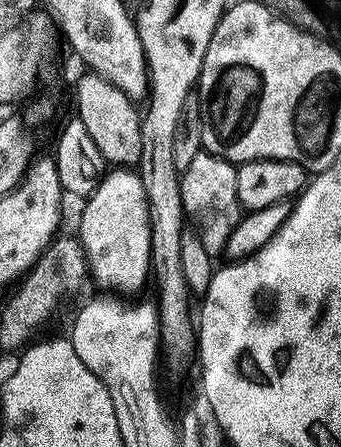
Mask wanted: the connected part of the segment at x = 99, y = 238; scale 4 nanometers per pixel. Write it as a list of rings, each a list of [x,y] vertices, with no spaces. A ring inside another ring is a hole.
[[[133,169],[110,170],[101,180],[99,189],[95,189],[95,193],[89,196],[84,207],[79,240],[85,251],[88,274],[92,282],[97,282],[105,290],[102,292],[112,293],[117,297],[136,296],[133,294],[143,290],[148,279],[150,282],[153,270],[153,222],[149,212],[147,189],[143,185],[140,174]]]

